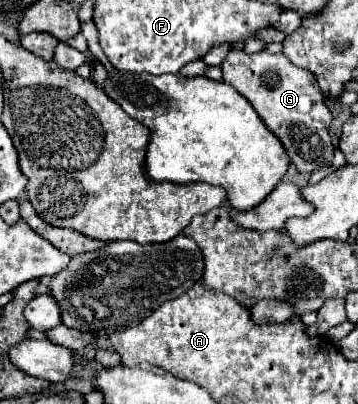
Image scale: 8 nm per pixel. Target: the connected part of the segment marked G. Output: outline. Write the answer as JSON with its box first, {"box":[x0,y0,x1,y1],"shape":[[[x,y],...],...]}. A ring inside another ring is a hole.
{"box":[221,49,333,173],"shape":[[[231,49],[221,63],[223,81],[235,87],[257,111],[265,127],[281,139],[289,159],[301,173],[313,173],[333,159],[333,145],[329,139],[329,123],[331,113],[321,99],[321,91],[313,83],[313,75],[309,71],[289,63],[289,57],[283,53],[245,53],[239,49]]]}

